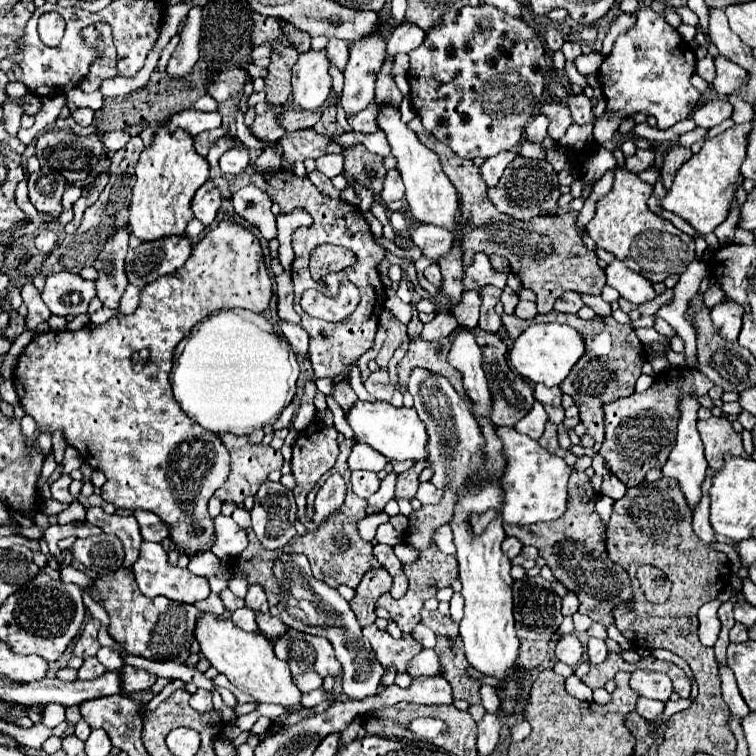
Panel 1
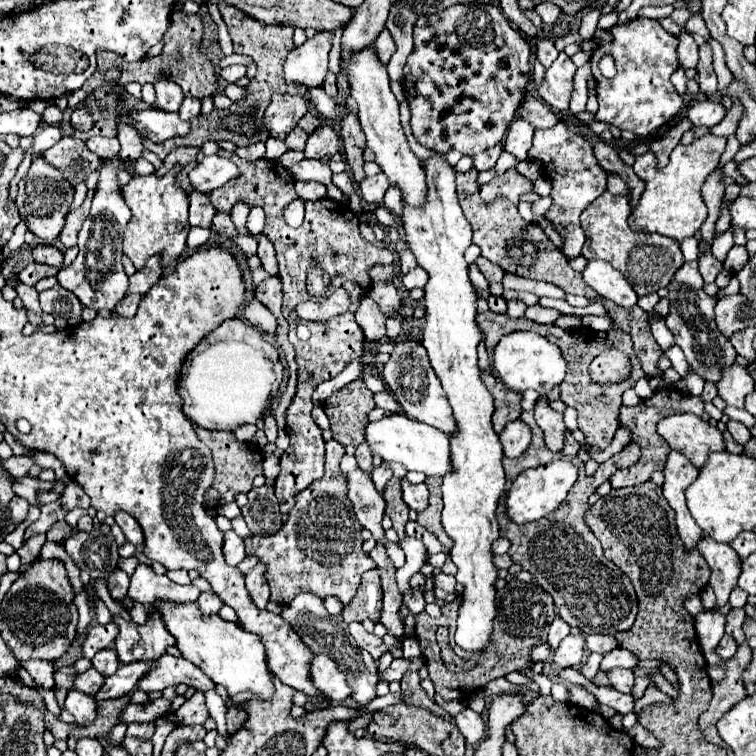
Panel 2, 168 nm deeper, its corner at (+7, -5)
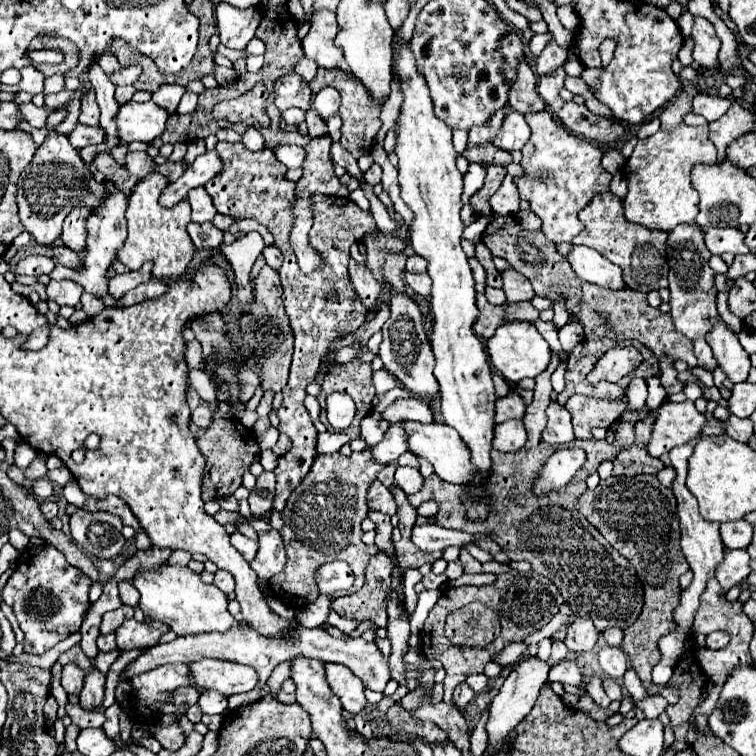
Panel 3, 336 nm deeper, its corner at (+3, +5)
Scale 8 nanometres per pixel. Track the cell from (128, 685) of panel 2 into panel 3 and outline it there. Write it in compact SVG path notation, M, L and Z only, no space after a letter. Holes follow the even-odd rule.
M244 626L240 630L228 630L228 634L198 634L198 636L180 636L170 644L156 644L148 650L144 650L134 662L126 666L122 672L124 680L132 680L138 674L144 674L156 666L170 664L170 662L194 662L196 658L224 658L232 660L238 664L254 664L254 670L258 672L258 686L262 688L272 672L272 668L278 662L292 660L294 656L304 654L308 658L318 658L322 662L340 662L352 672L362 678L362 682L374 690L382 692L390 680L390 662L388 658L378 650L376 642L366 642L364 638L354 638L354 640L338 640L328 636L322 628L298 628L294 634L280 634L276 638L264 638L262 634L256 634L256 630Z

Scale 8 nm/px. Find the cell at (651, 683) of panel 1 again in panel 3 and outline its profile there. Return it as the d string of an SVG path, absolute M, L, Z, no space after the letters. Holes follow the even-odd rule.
M606 646L600 650L600 666L614 680L622 680L628 670L628 654L624 654L622 648Z

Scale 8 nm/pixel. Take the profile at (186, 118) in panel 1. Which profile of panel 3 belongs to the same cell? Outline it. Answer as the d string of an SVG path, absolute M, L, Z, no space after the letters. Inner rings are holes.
M126 102L120 106L120 114L116 122L120 124L120 144L124 142L152 142L166 128L166 120L170 118L168 110L158 106L156 102Z

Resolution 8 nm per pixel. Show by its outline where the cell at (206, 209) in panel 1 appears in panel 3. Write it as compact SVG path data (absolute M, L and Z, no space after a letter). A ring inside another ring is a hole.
M194 188L188 192L188 202L192 206L192 222L208 222L216 216L212 198L204 188Z

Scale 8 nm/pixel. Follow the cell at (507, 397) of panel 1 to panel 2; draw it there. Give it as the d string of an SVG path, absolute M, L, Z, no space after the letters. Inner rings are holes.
M482 374L482 380L486 384L486 388L490 390L492 398L494 398L494 406L496 406L496 412L492 416L492 422L494 422L494 430L500 434L502 428L520 418L522 414L522 406L520 406L520 400L522 396L518 392L512 392L508 390L504 384L500 384L498 378L494 378L492 374Z

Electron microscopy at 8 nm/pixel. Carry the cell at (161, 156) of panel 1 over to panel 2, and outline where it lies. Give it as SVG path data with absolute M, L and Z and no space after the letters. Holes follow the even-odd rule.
M180 166L170 170L164 176L138 176L122 188L122 196L132 210L132 220L122 236L122 252L132 260L136 270L144 268L146 260L154 254L160 254L162 266L178 260L186 250L186 236L190 230L188 224L188 196L182 188L176 186L176 174Z

